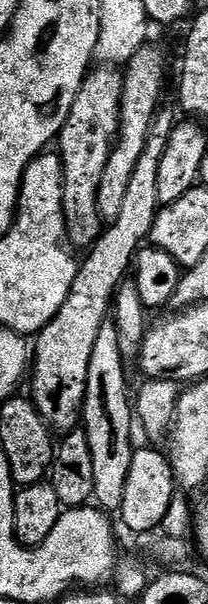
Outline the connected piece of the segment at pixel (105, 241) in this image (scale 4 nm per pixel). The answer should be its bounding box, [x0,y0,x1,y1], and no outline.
[31,109,179,433]

